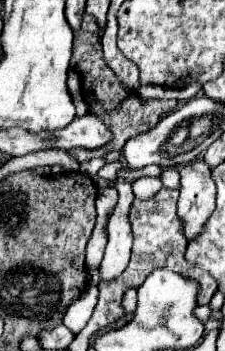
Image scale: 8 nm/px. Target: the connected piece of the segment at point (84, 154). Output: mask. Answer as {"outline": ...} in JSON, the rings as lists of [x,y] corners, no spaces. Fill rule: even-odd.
{"outline":[[[84,16],[82,18],[82,26],[80,30],[74,34],[74,48],[72,48],[72,58],[70,58],[70,68],[74,68],[80,78],[82,78],[82,94],[88,100],[88,106],[94,114],[98,114],[98,118],[114,132],[114,140],[100,148],[100,150],[84,150],[84,148],[74,148],[70,150],[70,154],[82,164],[86,160],[92,158],[100,158],[106,156],[106,153],[112,150],[122,150],[122,146],[126,144],[126,140],[130,136],[138,136],[138,132],[146,132],[146,128],[152,128],[154,124],[158,124],[158,120],[172,112],[176,108],[176,100],[150,100],[150,102],[142,102],[136,94],[128,92],[122,82],[114,76],[114,72],[108,68],[108,64],[102,58],[102,46],[98,42],[98,26],[96,20],[92,16]]]}

